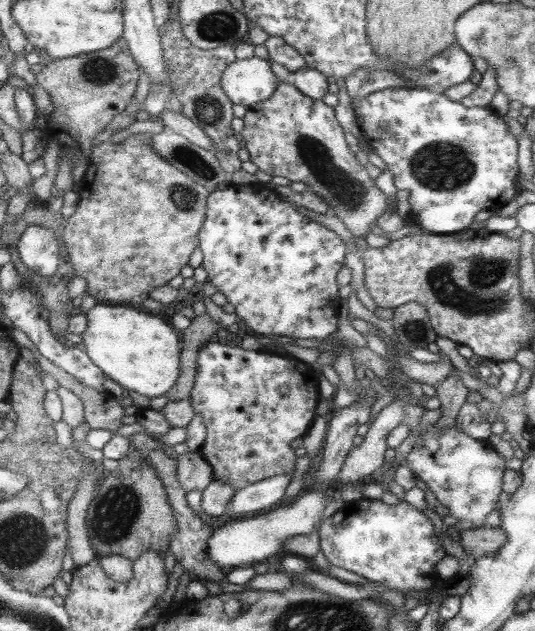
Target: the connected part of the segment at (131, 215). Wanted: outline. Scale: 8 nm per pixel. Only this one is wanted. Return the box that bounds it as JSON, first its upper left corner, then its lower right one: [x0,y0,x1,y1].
[60,134,209,305]

